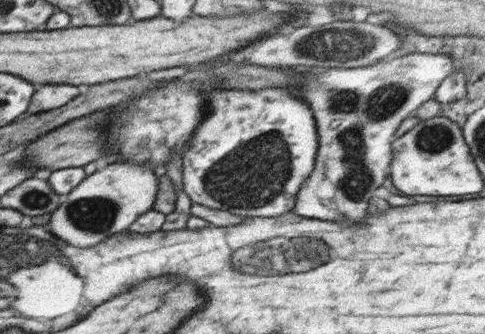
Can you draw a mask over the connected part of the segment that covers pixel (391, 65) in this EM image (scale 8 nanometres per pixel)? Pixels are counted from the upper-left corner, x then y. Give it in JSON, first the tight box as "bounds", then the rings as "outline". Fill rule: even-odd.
{"bounds":[289,54,453,224],"outline":[[[408,54],[367,68],[289,67],[302,76],[305,86],[299,96],[311,106],[319,136],[315,170],[299,189],[295,214],[343,224],[365,220],[369,198],[389,176],[395,131],[453,73],[453,56]],[[355,174],[361,178],[353,178]]]}

